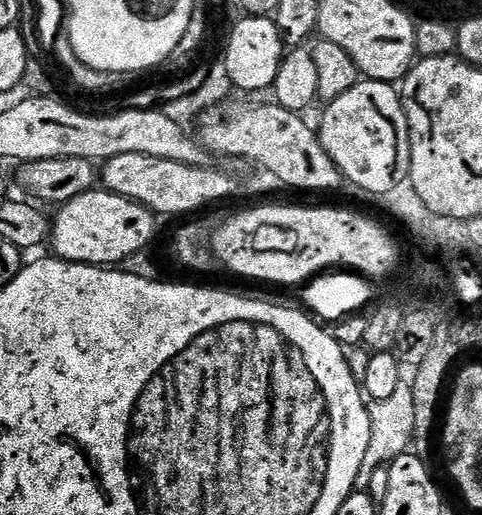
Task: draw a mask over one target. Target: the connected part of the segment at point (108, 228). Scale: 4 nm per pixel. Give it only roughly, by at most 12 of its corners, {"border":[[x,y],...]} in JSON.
{"border":[[93,188],[50,226],[55,257],[115,267],[151,247],[157,215]]}

